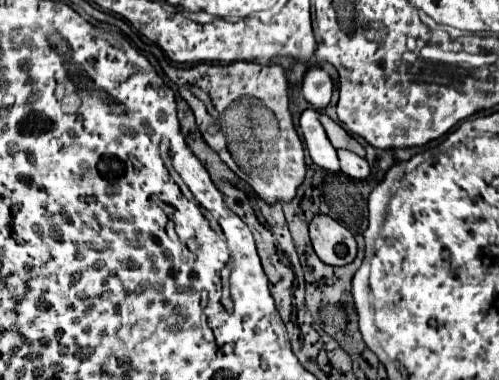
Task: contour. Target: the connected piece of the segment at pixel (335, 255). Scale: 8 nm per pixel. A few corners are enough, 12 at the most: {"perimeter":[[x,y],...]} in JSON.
{"perimeter":[[315,216],[311,242],[329,266],[357,256],[353,234],[329,216]]}

